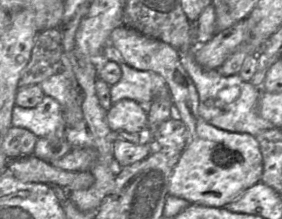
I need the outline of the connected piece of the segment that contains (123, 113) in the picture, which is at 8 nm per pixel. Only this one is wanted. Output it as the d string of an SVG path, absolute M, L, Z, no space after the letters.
M122 99L107 110L107 124L112 131L144 133L148 123L147 110L131 99Z

